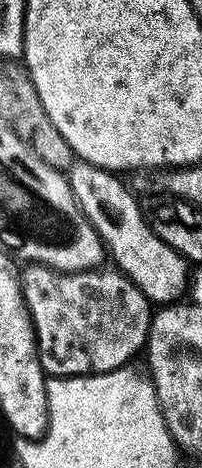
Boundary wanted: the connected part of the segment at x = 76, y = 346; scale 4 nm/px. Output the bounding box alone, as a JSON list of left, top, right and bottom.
[22,263,153,378]

